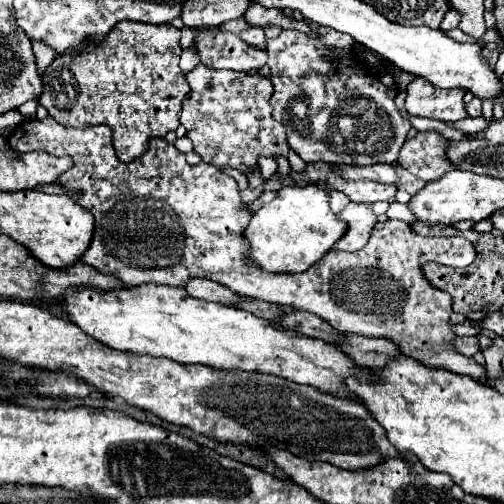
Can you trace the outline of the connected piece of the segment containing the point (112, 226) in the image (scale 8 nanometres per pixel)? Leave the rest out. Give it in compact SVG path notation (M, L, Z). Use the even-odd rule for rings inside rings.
M52 116L44 120L24 120L12 130L10 136L10 146L16 152L44 150L54 156L70 156L74 160L74 168L64 172L58 184L66 186L70 190L70 196L76 198L76 202L90 210L96 218L94 238L90 248L84 252L82 262L94 266L100 272L116 272L116 276L120 276L126 286L186 286L192 278L208 278L248 298L294 306L298 310L308 310L316 316L324 316L324 320L328 320L338 332L358 334L366 338L388 338L402 350L402 354L418 360L428 368L442 368L460 376L472 376L482 384L490 384L484 366L480 366L474 358L456 352L456 334L454 324L450 322L452 298L446 292L436 290L422 272L422 266L426 262L438 262L444 266L472 264L472 260L476 258L476 250L468 240L458 236L426 238L414 234L412 228L402 220L386 220L376 224L370 242L358 252L330 250L322 260L318 260L316 264L312 264L312 268L300 274L264 272L248 258L250 246L244 238L244 230L252 218L252 212L248 210L248 206L242 204L236 180L206 162L190 166L184 154L178 152L174 144L166 142L164 138L150 138L148 144L152 146L140 158L126 164L116 158L116 152L112 148L112 128L104 124L88 128L68 128L58 124Z

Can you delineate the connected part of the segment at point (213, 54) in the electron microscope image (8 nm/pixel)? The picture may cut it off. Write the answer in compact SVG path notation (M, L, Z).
M218 26L198 30L200 34L194 38L194 48L204 66L214 70L248 72L266 64L268 54L264 50L252 48L240 36L222 32Z

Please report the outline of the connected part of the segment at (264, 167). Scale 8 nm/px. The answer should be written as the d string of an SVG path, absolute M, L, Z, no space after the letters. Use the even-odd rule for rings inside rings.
M261 157L258 160L258 165L264 180L270 179L278 167L276 160L272 157Z

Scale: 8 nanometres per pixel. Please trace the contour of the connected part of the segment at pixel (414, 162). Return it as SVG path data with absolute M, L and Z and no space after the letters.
M436 130L418 132L412 140L406 140L398 164L412 172L414 176L422 178L424 182L440 180L446 172L454 170L456 166L448 160L448 140L438 134Z

